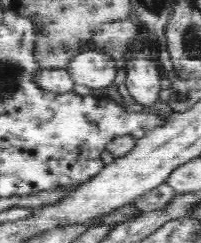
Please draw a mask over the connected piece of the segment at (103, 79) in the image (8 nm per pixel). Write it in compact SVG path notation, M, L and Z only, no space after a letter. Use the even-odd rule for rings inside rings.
M84 46L77 55L69 59L65 71L71 76L73 85L85 85L89 89L105 89L113 83L119 65L107 56Z

